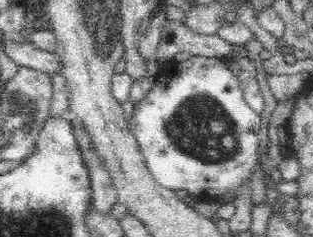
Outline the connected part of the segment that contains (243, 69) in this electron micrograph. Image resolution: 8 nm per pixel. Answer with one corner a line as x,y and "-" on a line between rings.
233,55
223,59
223,62
226,62
226,66
228,66
231,73
237,78
239,89
249,109
261,115
265,107
265,100
263,100
259,90
255,63

